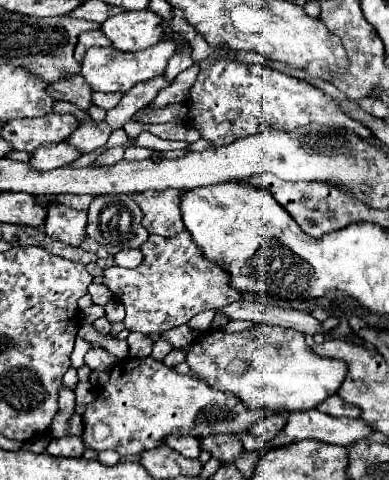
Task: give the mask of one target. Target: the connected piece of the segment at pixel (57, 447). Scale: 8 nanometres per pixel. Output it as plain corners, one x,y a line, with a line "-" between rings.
79,436
73,438
53,438
47,446
47,452
51,456
69,456
69,458
81,458
83,456
83,440

